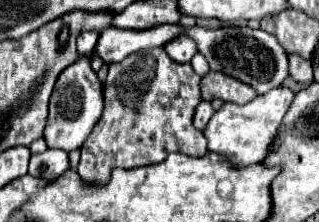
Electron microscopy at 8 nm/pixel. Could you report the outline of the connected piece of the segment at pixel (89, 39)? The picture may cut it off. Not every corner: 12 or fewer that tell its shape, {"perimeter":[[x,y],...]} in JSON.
{"perimeter":[[83,32],[77,38],[79,54],[91,54],[99,32]]}

